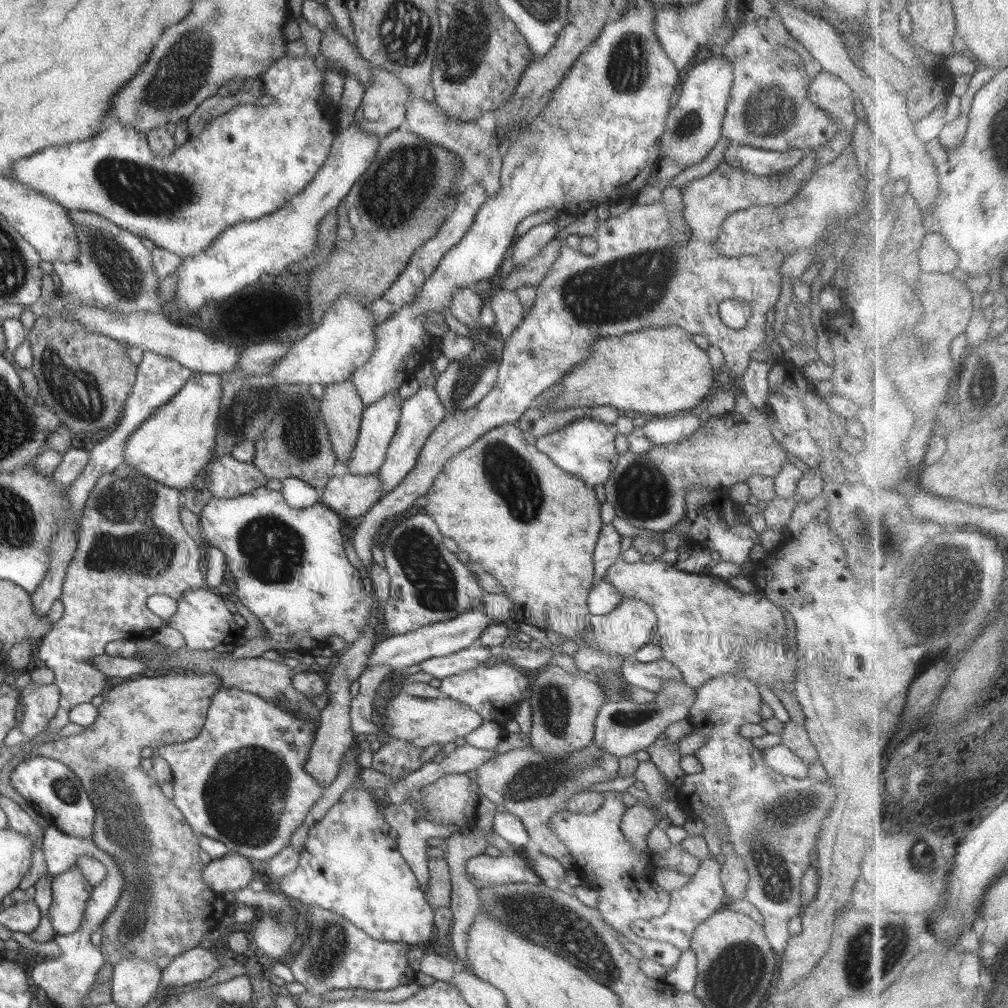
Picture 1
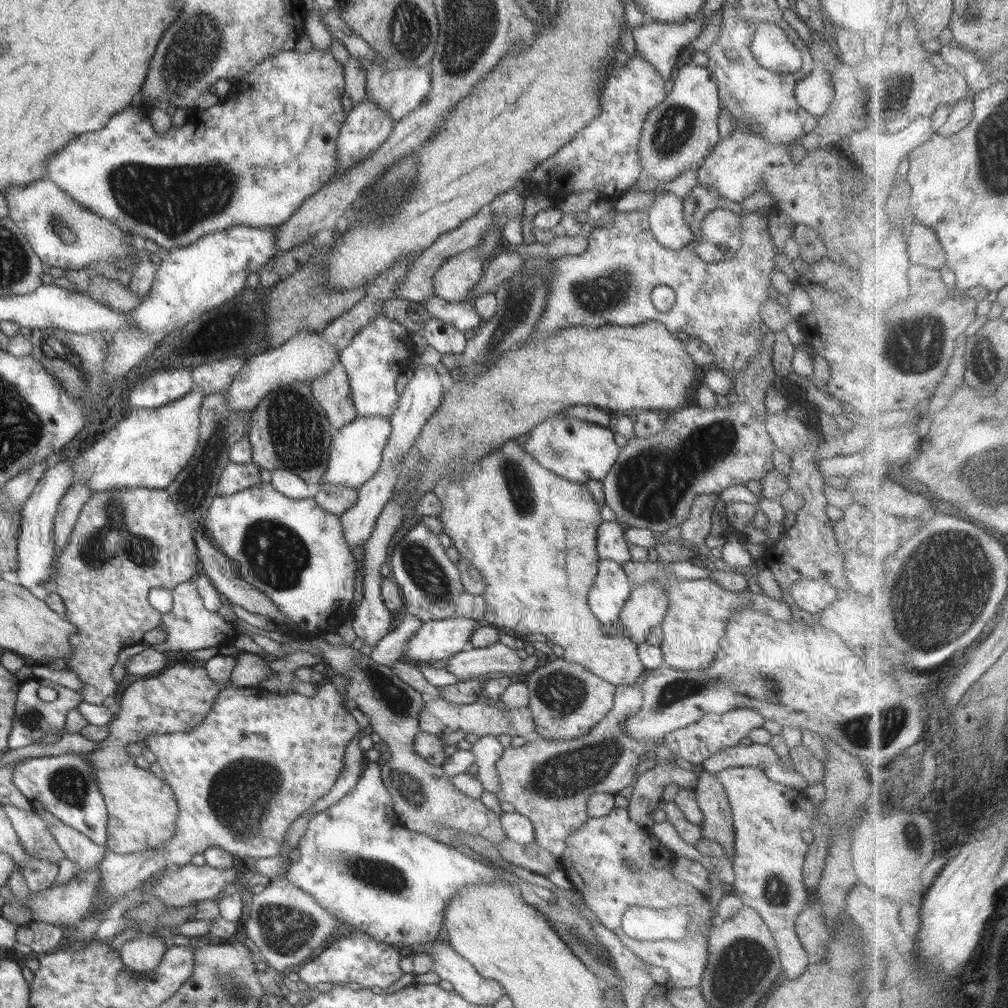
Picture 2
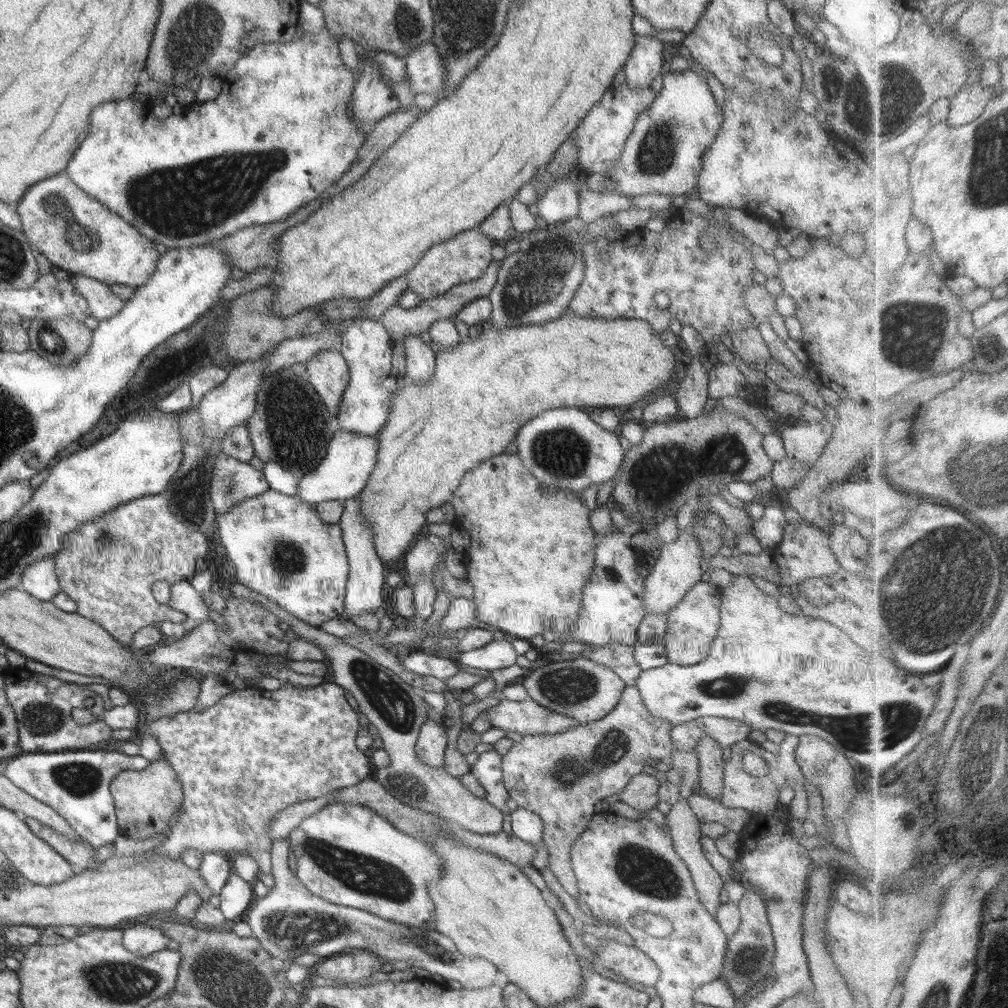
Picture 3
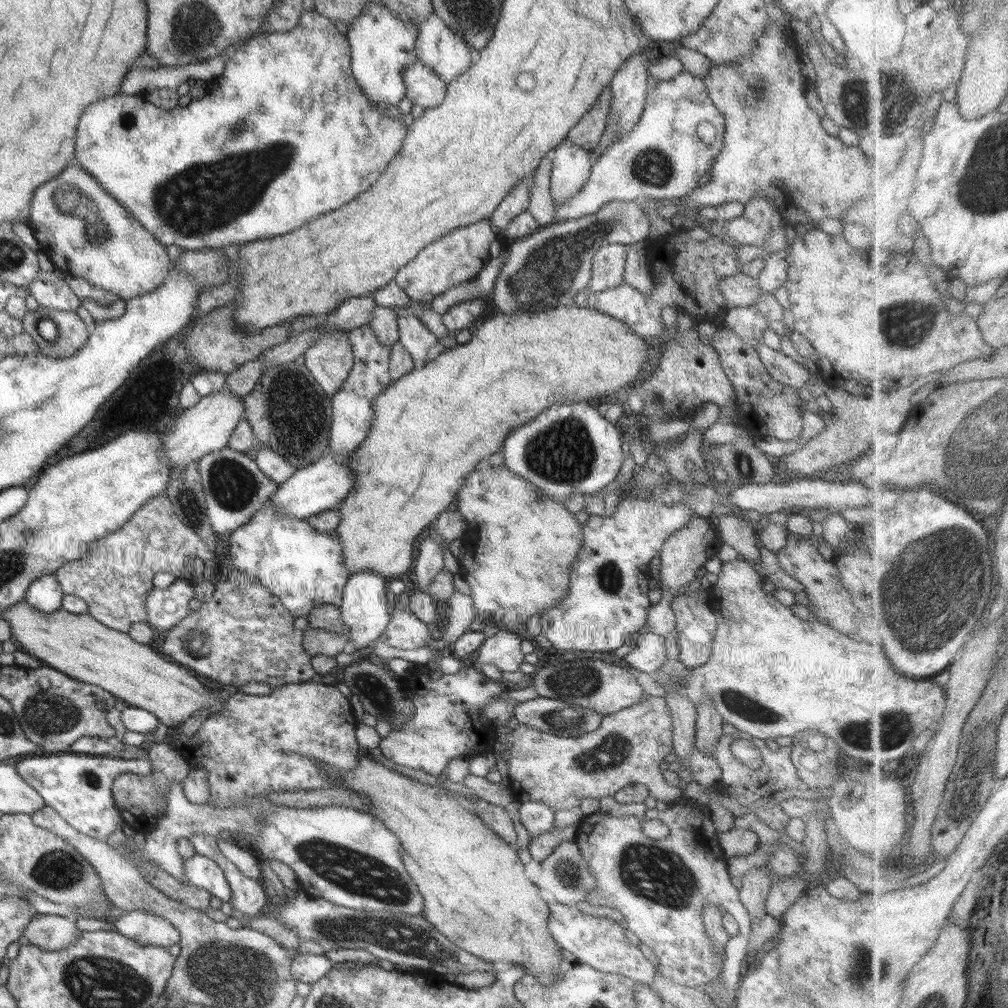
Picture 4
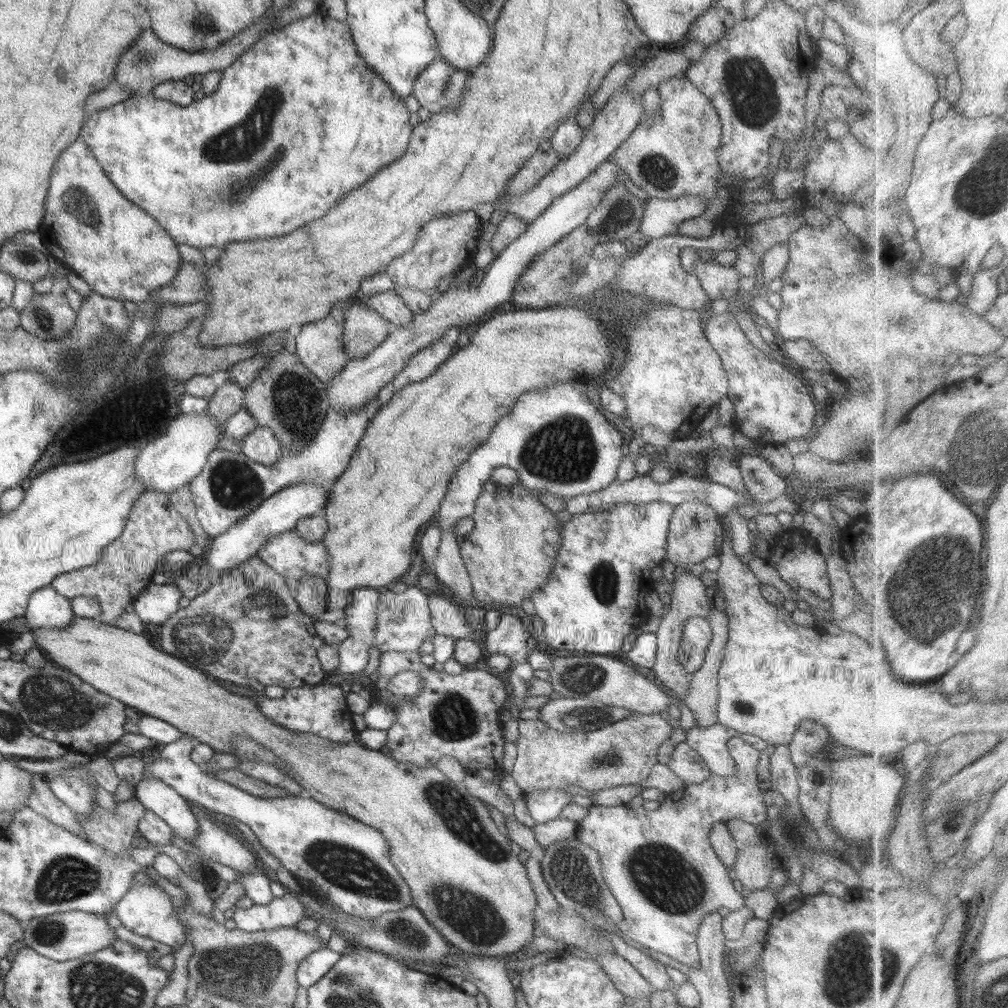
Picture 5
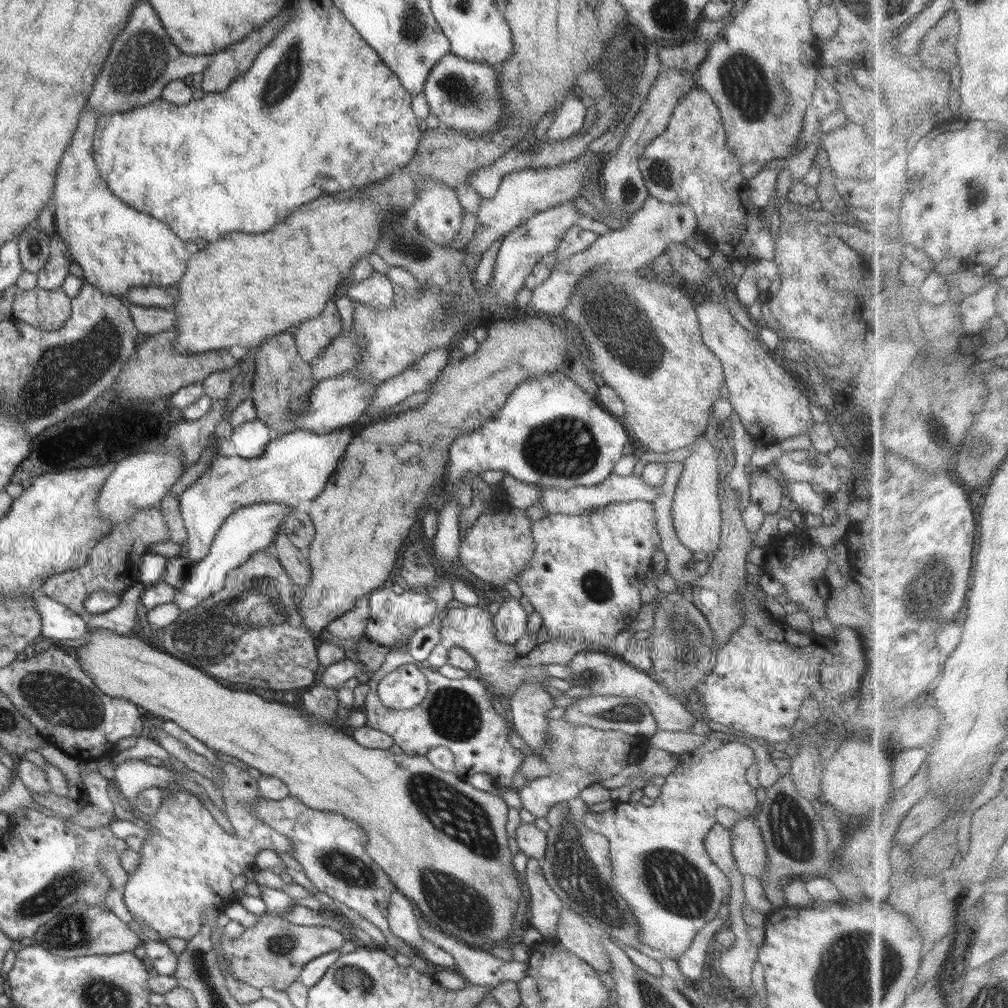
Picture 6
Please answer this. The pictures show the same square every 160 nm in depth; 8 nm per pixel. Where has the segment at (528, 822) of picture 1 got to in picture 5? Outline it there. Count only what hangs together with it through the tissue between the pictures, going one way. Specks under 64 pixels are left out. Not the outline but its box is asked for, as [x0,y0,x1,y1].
[510,713,673,794]

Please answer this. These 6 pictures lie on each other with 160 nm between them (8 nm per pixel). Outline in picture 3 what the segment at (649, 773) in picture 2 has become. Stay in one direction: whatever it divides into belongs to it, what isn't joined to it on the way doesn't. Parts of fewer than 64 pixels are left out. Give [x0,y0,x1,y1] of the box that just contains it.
[619,773,658,814]

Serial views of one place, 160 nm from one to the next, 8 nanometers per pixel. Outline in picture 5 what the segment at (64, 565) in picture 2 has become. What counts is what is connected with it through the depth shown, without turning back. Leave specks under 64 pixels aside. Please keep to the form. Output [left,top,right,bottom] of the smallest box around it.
[49,492,195,625]

